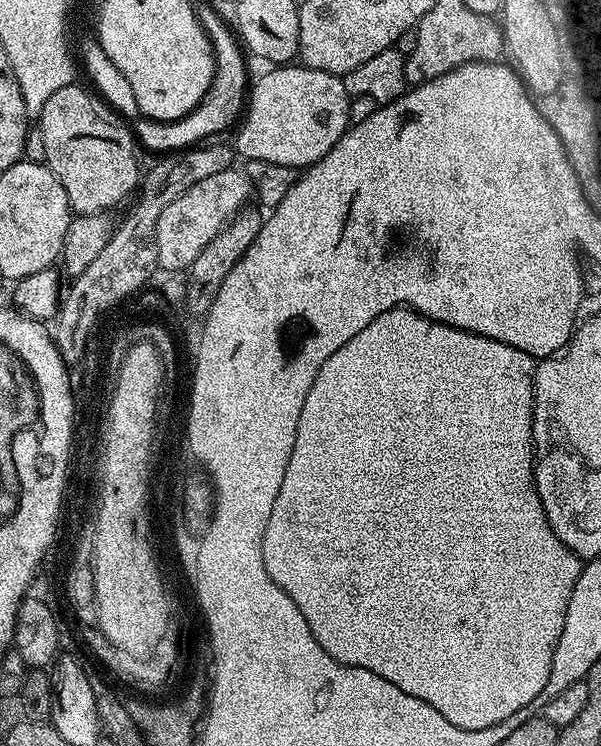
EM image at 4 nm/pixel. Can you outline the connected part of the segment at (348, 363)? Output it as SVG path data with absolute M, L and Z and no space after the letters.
M411 306L391 308L378 314L378 318L374 318L374 322L370 322L370 326L366 326L366 330L354 334L354 338L350 338L350 342L346 342L346 346L334 350L334 354L330 354L330 358L326 358L326 362L322 362L322 370L318 370L314 382L308 385L306 398L300 402L298 430L293 435L294 450L290 454L290 462L286 466L286 478L282 478L282 490L278 490L278 498L274 498L274 510L270 510L270 522L266 522L264 539L260 545L264 555L264 569L269 581L275 584L279 591L290 594L294 606L298 606L298 610L302 610L302 618L306 618L306 626L310 626L310 634L314 634L314 638L318 638L318 646L322 646L322 650L326 650L326 654L330 654L330 658L334 658L339 664L365 668L382 678L386 678L386 682L398 686L398 690L402 690L414 698L422 698L422 702L426 702L431 708L438 710L438 714L442 714L442 718L446 718L446 722L450 722L455 728L462 730L486 730L498 722L506 722L506 718L518 714L518 710L530 706L530 702L534 702L534 698L538 698L538 694L542 694L542 690L550 678L550 670L554 662L554 646L558 646L558 642L562 638L562 630L566 626L566 610L570 606L574 586L582 571L580 557L557 538L556 532L548 521L548 515L544 513L543 502L537 495L531 495L531 489L534 488L534 478L532 477L530 461L524 453L523 443L524 424L530 419L530 412L532 411L532 381L536 374L536 365L537 361L523 347L491 340L461 328L452 328L448 324L440 324L428 316L423 316L421 312L415 312Z

